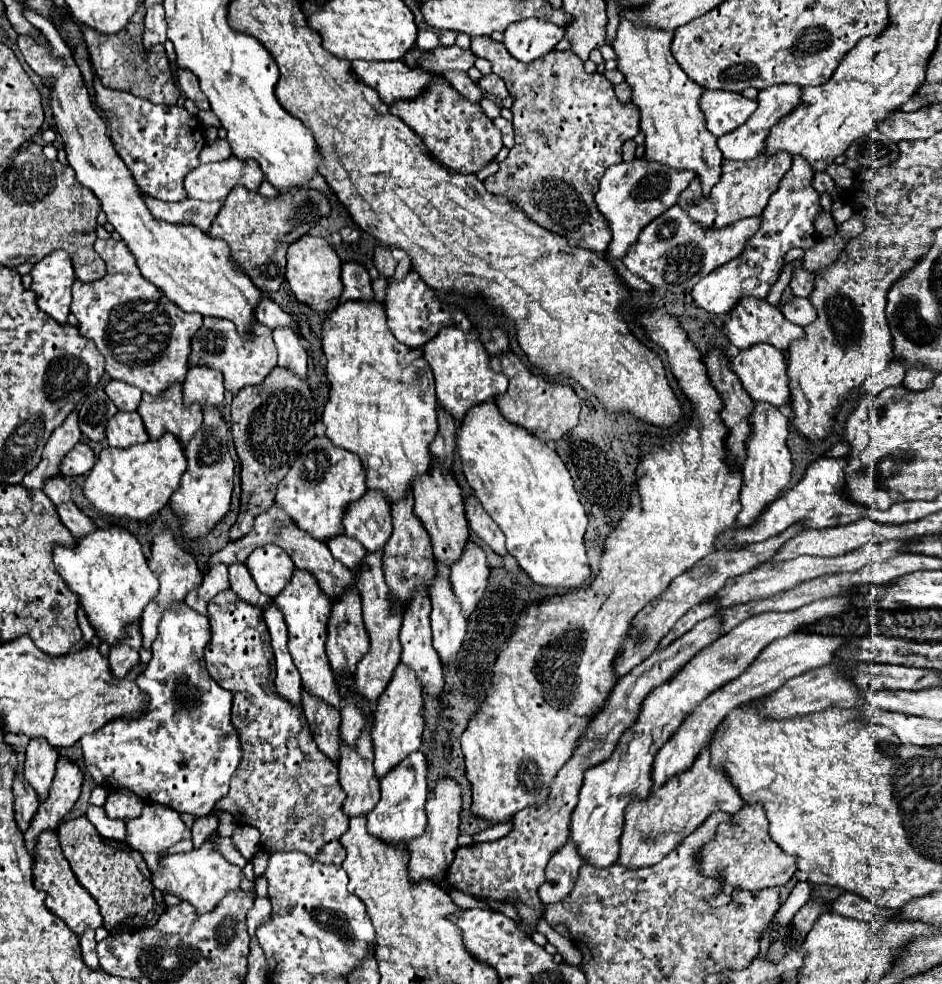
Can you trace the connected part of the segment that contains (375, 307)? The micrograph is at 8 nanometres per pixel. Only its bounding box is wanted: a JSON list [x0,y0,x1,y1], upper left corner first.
[322,300,438,500]

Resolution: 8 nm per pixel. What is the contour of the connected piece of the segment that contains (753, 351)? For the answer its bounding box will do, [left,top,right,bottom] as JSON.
[732,344,790,406]

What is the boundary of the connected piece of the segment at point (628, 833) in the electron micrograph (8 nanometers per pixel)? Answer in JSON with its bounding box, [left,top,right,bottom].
[618,744,744,868]

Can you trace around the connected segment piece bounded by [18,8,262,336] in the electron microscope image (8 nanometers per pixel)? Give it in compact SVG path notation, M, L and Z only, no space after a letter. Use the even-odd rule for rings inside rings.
M30 8L24 10L24 18L46 38L46 44L38 44L32 36L18 36L18 48L26 64L50 90L50 108L58 134L64 140L68 164L74 168L76 180L92 190L100 200L100 208L108 222L136 256L142 276L158 286L184 312L228 318L236 324L242 336L250 336L248 330L254 322L254 308L262 300L262 292L252 284L252 280L248 280L248 276L244 276L244 272L240 272L240 268L236 268L236 264L232 264L232 258L228 256L228 244L220 238L210 238L196 226L170 224L156 220L150 214L144 202L144 194L138 190L132 172L116 154L106 134L104 120L92 108L90 90L86 88L80 68L58 28L46 16Z

